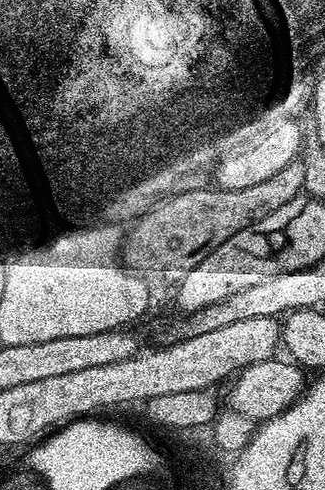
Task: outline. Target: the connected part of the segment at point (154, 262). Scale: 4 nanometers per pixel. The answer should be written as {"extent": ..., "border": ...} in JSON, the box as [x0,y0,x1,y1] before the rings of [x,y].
{"extent":[124,159,304,271],"border":[[[295,159],[270,179],[264,179],[264,183],[252,187],[205,187],[168,198],[133,222],[134,230],[124,241],[125,260],[138,271],[162,269],[165,265],[171,265],[177,271],[196,267],[196,263],[216,251],[224,239],[232,239],[236,231],[244,231],[244,227],[256,224],[264,219],[264,215],[272,215],[276,207],[284,207],[284,203],[299,196],[303,192],[303,183],[304,167],[301,160]]]}

